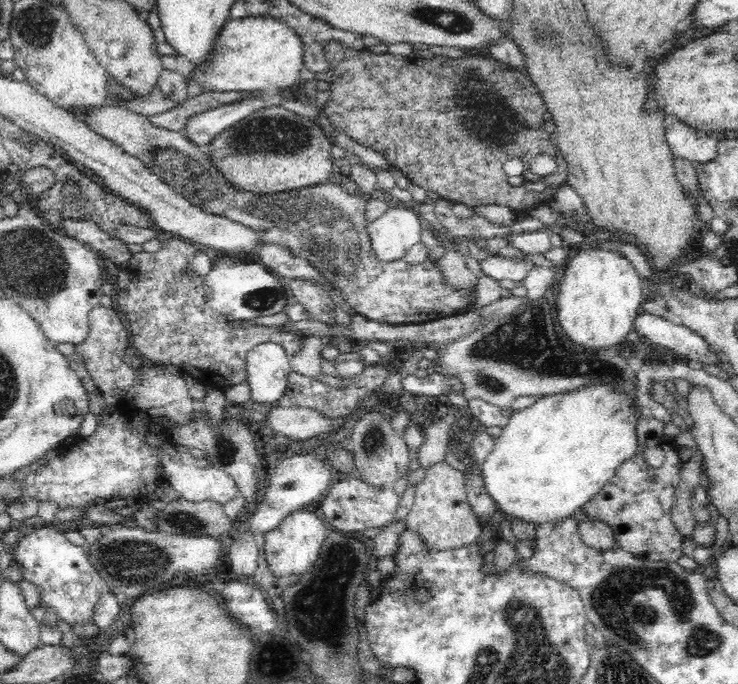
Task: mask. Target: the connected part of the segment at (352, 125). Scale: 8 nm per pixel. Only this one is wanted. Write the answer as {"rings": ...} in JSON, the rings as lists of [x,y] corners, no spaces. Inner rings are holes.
{"rings":[[[332,41],[325,46],[325,56],[329,63],[329,69],[333,72],[333,79],[327,85],[332,89],[332,96],[320,107],[320,114],[325,125],[331,126],[337,133],[344,133],[354,141],[362,144],[364,147],[372,148],[374,151],[382,153],[392,166],[397,166],[409,179],[422,189],[436,192],[440,198],[455,203],[463,203],[467,206],[476,206],[476,204],[498,204],[499,206],[508,206],[512,210],[524,210],[536,207],[543,203],[543,199],[550,199],[557,189],[566,182],[567,165],[562,157],[562,150],[553,142],[552,135],[546,132],[544,125],[544,114],[546,114],[547,106],[542,93],[536,88],[534,82],[526,75],[525,72],[510,69],[498,62],[491,56],[482,56],[474,53],[467,53],[466,56],[456,60],[452,58],[444,58],[436,55],[432,60],[422,57],[400,56],[390,53],[376,54],[368,48],[357,49],[348,45]],[[539,154],[551,156],[556,163],[558,169],[552,174],[540,176],[530,170],[534,158]],[[518,157],[523,163],[525,170],[521,174],[522,182],[520,184],[512,184],[510,178],[503,172],[504,163],[510,158]]]}

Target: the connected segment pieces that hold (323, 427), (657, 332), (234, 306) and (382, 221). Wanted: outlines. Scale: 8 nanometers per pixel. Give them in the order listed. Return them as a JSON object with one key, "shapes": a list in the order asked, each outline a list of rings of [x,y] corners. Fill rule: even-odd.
{"shapes":[[[[277,404],[268,412],[267,425],[273,432],[290,438],[311,438],[320,432],[328,432],[332,428],[330,420],[322,418],[310,409],[290,407]]],[[[640,312],[633,325],[634,330],[647,338],[652,346],[670,350],[686,363],[702,366],[720,366],[721,354],[712,348],[703,336],[679,324],[672,317],[665,318]]],[[[230,256],[214,262],[214,270],[206,275],[204,280],[204,291],[210,308],[230,320],[250,320],[285,311],[288,298],[282,286],[283,279],[262,264],[244,263],[236,262]],[[222,262],[228,262],[228,264],[222,266]]],[[[392,206],[384,214],[368,224],[374,249],[385,260],[400,260],[409,248],[422,238],[422,215],[418,208]]]]}

